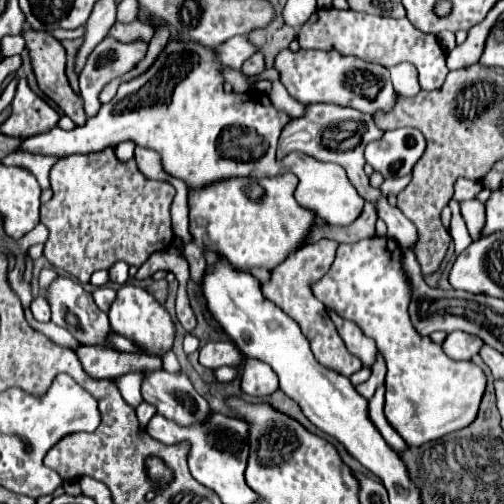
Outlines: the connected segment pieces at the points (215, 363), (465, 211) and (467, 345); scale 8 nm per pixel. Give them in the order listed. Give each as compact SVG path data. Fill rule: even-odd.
M209 341L205 347L199 351L199 363L205 365L207 369L217 369L223 365L239 365L241 355L233 347L233 343L227 341Z
M471 199L471 201L465 201L461 203L461 215L467 223L467 229L469 229L469 235L471 239L479 239L479 233L481 233L481 227L485 225L485 205L479 201L479 199Z
M465 331L449 333L445 343L443 343L443 351L451 359L471 359L473 355L479 353L481 347L483 347L483 341L479 337L475 337L475 335L465 333Z

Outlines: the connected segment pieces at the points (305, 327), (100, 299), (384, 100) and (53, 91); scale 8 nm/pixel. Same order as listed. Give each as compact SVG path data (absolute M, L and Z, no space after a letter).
M319 239L311 245L305 245L301 251L297 251L295 255L291 255L283 265L275 267L271 271L271 281L269 283L261 283L263 287L263 293L267 295L267 299L275 301L277 307L281 307L291 319L295 319L303 331L303 335L313 343L313 353L315 353L315 359L325 365L327 369L335 371L335 373L341 373L345 377L351 377L355 371L359 371L363 365L359 365L359 361L347 351L345 343L341 341L325 305L313 295L311 291L311 283L315 283L317 279L321 279L333 259L335 259L335 249L337 249L337 243L333 239Z
M97 287L93 291L93 299L95 299L95 303L97 303L97 307L101 311L109 311L109 307L111 307L111 303L115 299L115 289L111 289L111 287Z
M283 49L275 57L275 69L279 71L279 79L285 85L285 89L289 91L289 95L295 97L303 105L307 105L307 103L335 103L335 105L355 107L363 113L373 115L377 109L389 111L393 107L393 101L395 101L395 89L393 89L391 79L389 79L389 69L385 69L383 65L377 65L377 63L363 61L355 55L343 55L337 49L329 49L329 51L319 51L319 49L291 51L291 49Z
M23 29L23 37L27 41L27 49L31 53L31 63L33 63L33 71L35 71L35 77L37 77L37 83L41 87L41 91L51 97L59 107L61 111L73 119L75 125L83 125L87 121L87 115L83 111L83 99L71 89L69 81L67 81L67 75L65 75L65 63L67 63L67 53L63 49L63 45L51 37L49 33L45 31L33 31L33 29Z

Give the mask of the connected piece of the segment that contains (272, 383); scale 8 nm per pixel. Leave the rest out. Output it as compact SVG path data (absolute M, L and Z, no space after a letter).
M247 359L241 377L241 389L245 393L263 397L263 395L271 395L277 387L279 387L277 375L271 371L271 367L267 367L267 363L259 359Z

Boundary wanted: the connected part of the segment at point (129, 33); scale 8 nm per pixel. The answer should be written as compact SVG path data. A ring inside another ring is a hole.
M138 20L129 24L114 23L109 33L111 33L113 37L117 37L119 41L123 41L123 43L129 43L129 41L135 41L135 39L149 41L149 39L153 37L153 29L141 25L141 22Z

